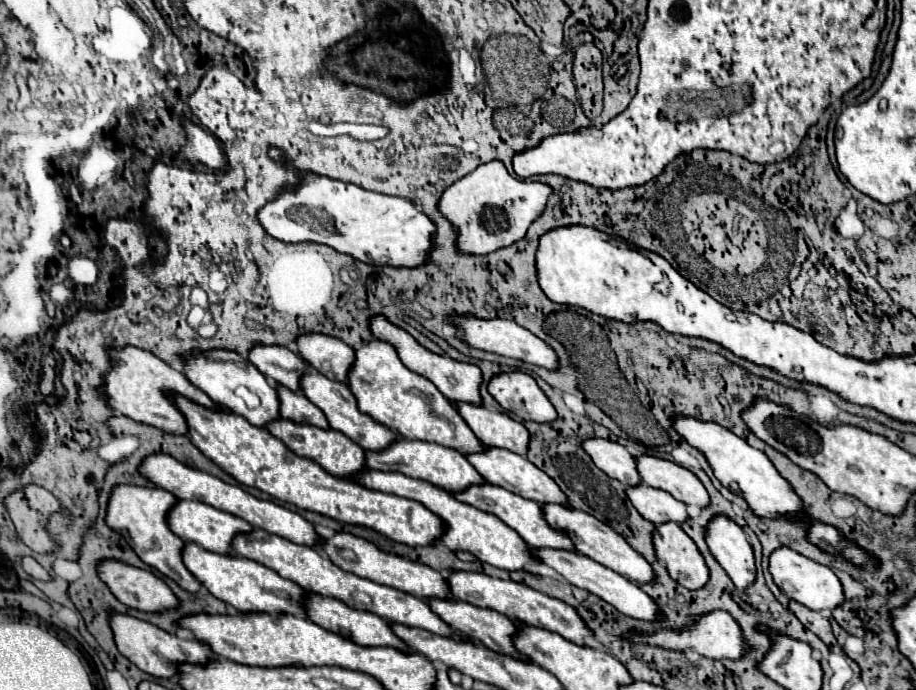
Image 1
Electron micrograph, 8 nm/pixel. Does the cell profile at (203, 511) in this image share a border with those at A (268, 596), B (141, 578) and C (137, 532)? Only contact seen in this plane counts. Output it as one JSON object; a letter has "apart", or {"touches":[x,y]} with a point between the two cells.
{"A":{"touches":[206,548]},"B":"apart","C":{"touches":[169,528]}}

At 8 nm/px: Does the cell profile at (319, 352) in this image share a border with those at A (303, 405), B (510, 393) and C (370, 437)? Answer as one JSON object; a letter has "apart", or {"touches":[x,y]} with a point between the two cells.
{"A":"apart","B":"apart","C":{"touches":[328,377]}}

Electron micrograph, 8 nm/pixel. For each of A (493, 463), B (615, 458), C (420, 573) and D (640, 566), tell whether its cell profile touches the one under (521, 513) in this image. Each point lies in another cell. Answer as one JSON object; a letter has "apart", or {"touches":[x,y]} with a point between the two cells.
{"A":{"touches":[512,492]},"B":"apart","C":"apart","D":{"touches":[555,528]}}

